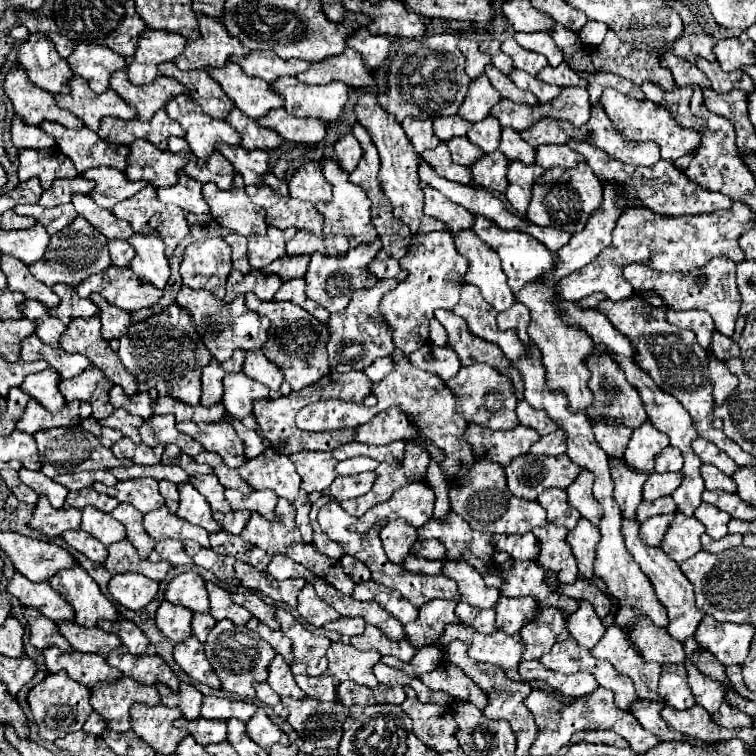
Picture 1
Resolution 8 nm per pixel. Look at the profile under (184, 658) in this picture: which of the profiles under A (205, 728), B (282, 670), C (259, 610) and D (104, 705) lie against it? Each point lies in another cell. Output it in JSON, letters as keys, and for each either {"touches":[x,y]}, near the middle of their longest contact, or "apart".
{"A":"apart","B":"apart","C":"apart","D":"apart"}

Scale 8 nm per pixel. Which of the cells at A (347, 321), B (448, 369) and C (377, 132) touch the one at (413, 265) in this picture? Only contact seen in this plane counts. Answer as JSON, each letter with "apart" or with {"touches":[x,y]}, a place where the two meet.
{"A":{"touches":[382,318]},"B":{"touches":[417,349]},"C":{"touches":[431,231]}}

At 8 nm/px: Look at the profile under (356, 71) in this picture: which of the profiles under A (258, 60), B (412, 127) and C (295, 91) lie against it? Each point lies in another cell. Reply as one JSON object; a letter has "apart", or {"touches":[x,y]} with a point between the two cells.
{"A":{"touches":[306,70]},"B":"apart","C":{"touches":[325,83]}}

